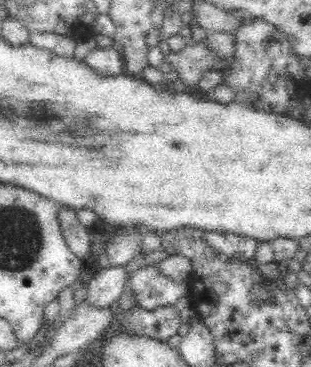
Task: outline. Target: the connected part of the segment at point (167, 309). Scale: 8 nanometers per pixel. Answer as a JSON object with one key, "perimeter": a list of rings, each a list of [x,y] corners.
{"perimeter":[[[132,288],[133,306],[129,310],[121,310],[119,301],[111,308],[113,318],[110,326],[104,333],[103,339],[121,338],[129,336],[130,338],[151,338],[157,340],[166,346],[169,340],[178,334],[178,329],[182,322],[179,317],[179,311],[173,304],[163,304],[153,310],[145,310],[136,299],[134,288]]]}

